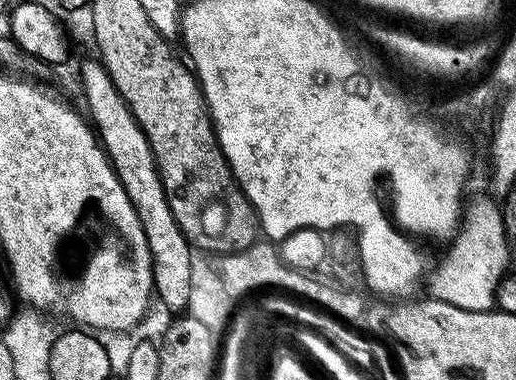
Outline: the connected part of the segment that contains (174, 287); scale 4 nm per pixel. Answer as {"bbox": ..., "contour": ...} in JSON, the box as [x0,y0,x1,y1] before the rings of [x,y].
{"bbox":[79,59,193,311],"contour":[[[92,59],[92,61],[87,61],[83,66],[79,69],[79,77],[83,80],[83,97],[87,100],[87,109],[86,112],[89,114],[90,124],[93,126],[98,140],[101,142],[103,146],[103,152],[106,153],[107,158],[111,160],[112,167],[115,168],[115,174],[117,175],[117,179],[121,183],[121,187],[125,187],[125,195],[129,195],[129,199],[133,203],[133,207],[137,211],[137,219],[141,219],[141,227],[145,231],[145,239],[147,240],[147,249],[151,252],[151,280],[153,282],[153,293],[157,298],[159,297],[159,301],[164,305],[167,309],[179,309],[175,311],[183,311],[187,309],[187,304],[189,303],[189,291],[190,291],[190,259],[193,254],[193,246],[190,241],[187,240],[187,237],[179,230],[179,224],[177,223],[177,219],[173,219],[173,211],[169,207],[169,203],[167,202],[167,196],[165,195],[165,191],[163,190],[163,184],[161,183],[161,179],[159,178],[159,171],[155,168],[155,156],[153,155],[153,151],[149,147],[149,139],[145,135],[145,131],[140,127],[137,123],[137,119],[133,115],[133,111],[128,107],[125,103],[125,99],[121,95],[119,91],[117,91],[117,87],[113,87],[113,81],[109,79],[109,75],[105,71],[105,67],[103,66],[103,62],[98,59]]]}

